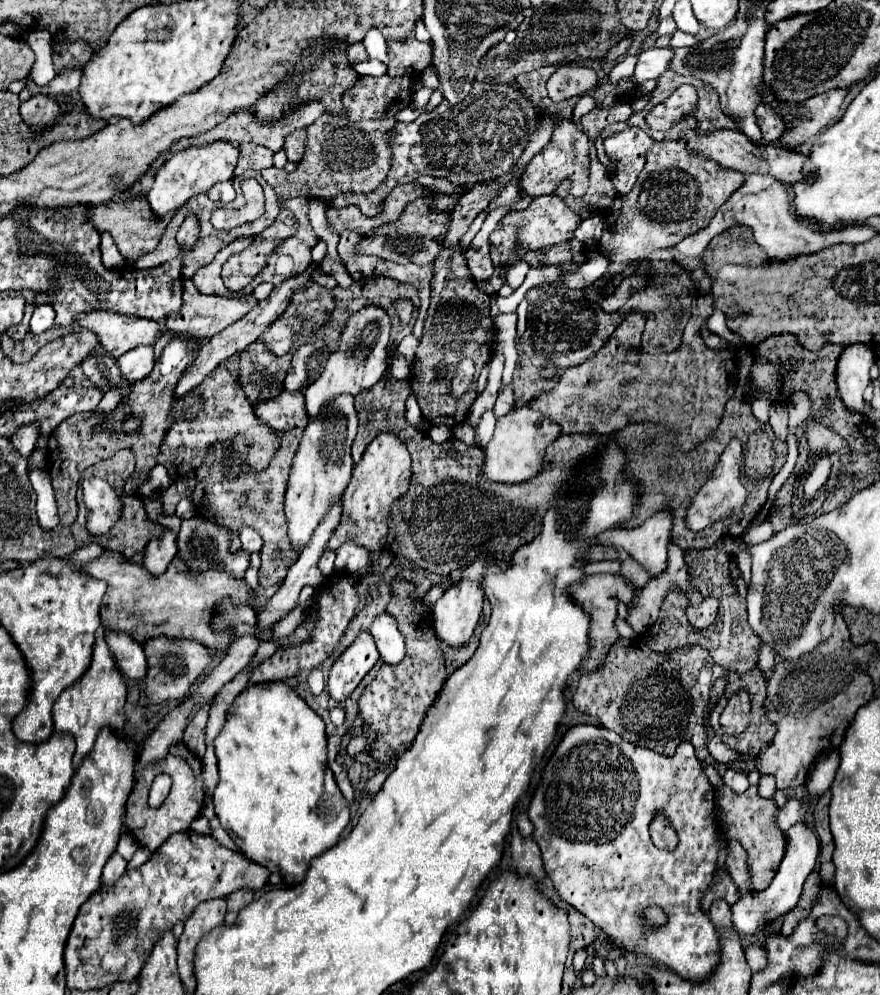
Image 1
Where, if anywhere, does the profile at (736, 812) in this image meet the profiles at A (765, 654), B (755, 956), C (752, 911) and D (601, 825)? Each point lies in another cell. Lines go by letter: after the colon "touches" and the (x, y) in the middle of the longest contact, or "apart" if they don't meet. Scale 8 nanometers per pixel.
A: apart
B: apart
C: touches (778, 867)
D: touches (716, 814)

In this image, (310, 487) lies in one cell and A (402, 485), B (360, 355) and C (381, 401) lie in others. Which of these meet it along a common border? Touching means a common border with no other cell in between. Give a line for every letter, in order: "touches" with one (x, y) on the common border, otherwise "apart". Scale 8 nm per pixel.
A: touches (348, 481)
B: touches (332, 399)
C: touches (356, 431)

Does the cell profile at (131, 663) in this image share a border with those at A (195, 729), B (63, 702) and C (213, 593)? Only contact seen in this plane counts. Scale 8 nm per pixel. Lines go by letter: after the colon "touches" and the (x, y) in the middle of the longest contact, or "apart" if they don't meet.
A: apart
B: touches (113, 657)
C: touches (125, 633)

